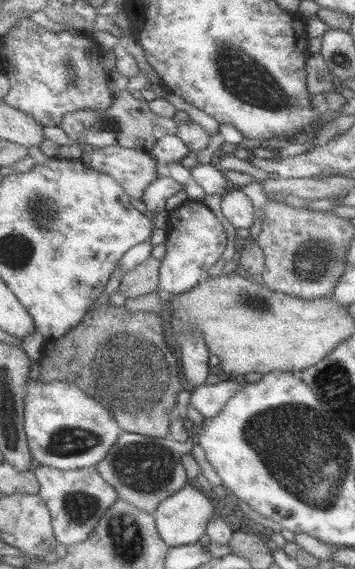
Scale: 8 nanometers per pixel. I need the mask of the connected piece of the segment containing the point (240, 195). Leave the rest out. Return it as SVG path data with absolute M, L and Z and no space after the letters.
M240 186L224 195L222 212L236 229L252 230L259 222L254 201L248 194L240 191Z

